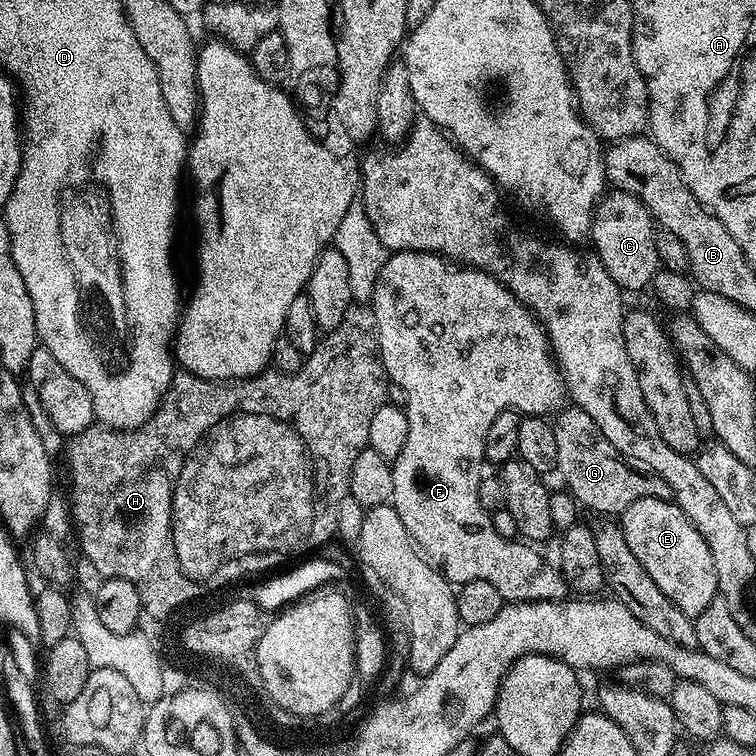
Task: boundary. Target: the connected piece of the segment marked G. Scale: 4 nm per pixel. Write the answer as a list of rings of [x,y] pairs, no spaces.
[[[572,406],[561,411],[556,418],[557,420],[554,420],[554,439],[558,445],[556,472],[568,483],[565,484],[567,491],[572,493],[581,509],[588,511],[589,508],[592,512],[604,512],[600,514],[612,518],[626,511],[634,502],[638,502],[638,498],[672,500],[670,486],[666,486],[662,477],[649,474],[625,460],[614,450],[614,446],[610,446],[606,434],[598,430],[594,418],[590,418],[586,410]]]

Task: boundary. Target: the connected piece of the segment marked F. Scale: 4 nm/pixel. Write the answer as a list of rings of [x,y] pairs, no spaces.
[[[435,252],[391,253],[386,266],[382,266],[382,274],[378,274],[378,282],[374,286],[370,307],[376,319],[376,342],[380,345],[380,361],[384,364],[387,379],[394,383],[400,383],[402,389],[406,390],[408,395],[406,411],[410,422],[410,434],[406,434],[406,446],[402,446],[402,454],[398,454],[398,458],[391,461],[392,473],[394,474],[394,490],[392,491],[390,503],[394,510],[398,510],[398,518],[402,518],[402,526],[406,526],[412,543],[423,552],[424,558],[429,560],[447,578],[449,584],[453,586],[474,582],[475,580],[490,582],[490,586],[494,586],[498,590],[498,594],[502,594],[504,601],[513,604],[531,604],[534,600],[555,600],[559,602],[565,599],[569,595],[570,589],[564,583],[564,577],[561,576],[559,567],[555,563],[547,564],[532,549],[535,547],[531,543],[521,542],[519,539],[507,540],[502,538],[502,534],[498,534],[498,530],[494,530],[491,515],[482,506],[482,502],[478,498],[478,486],[482,475],[480,467],[485,467],[486,464],[484,459],[484,439],[490,430],[490,426],[494,423],[494,418],[498,418],[498,414],[509,410],[515,410],[525,416],[547,417],[548,412],[553,411],[552,413],[555,413],[565,407],[566,389],[564,387],[564,377],[561,376],[560,369],[554,363],[554,357],[549,349],[548,336],[544,333],[543,324],[537,320],[532,311],[505,284],[498,282],[490,274],[478,271],[476,268],[449,262],[445,257],[436,255]]]

